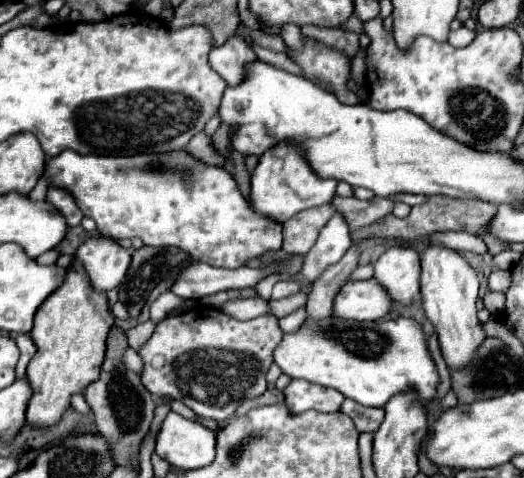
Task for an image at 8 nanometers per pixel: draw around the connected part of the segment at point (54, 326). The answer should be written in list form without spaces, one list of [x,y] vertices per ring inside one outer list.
[[[73,262],[67,270],[63,286],[55,290],[39,308],[31,330],[31,338],[37,346],[37,352],[27,366],[27,378],[33,394],[27,402],[25,418],[31,428],[55,426],[71,408],[71,396],[83,394],[85,388],[99,378],[107,348],[105,340],[111,326],[113,314],[109,312],[107,296],[95,294],[83,266]]]

